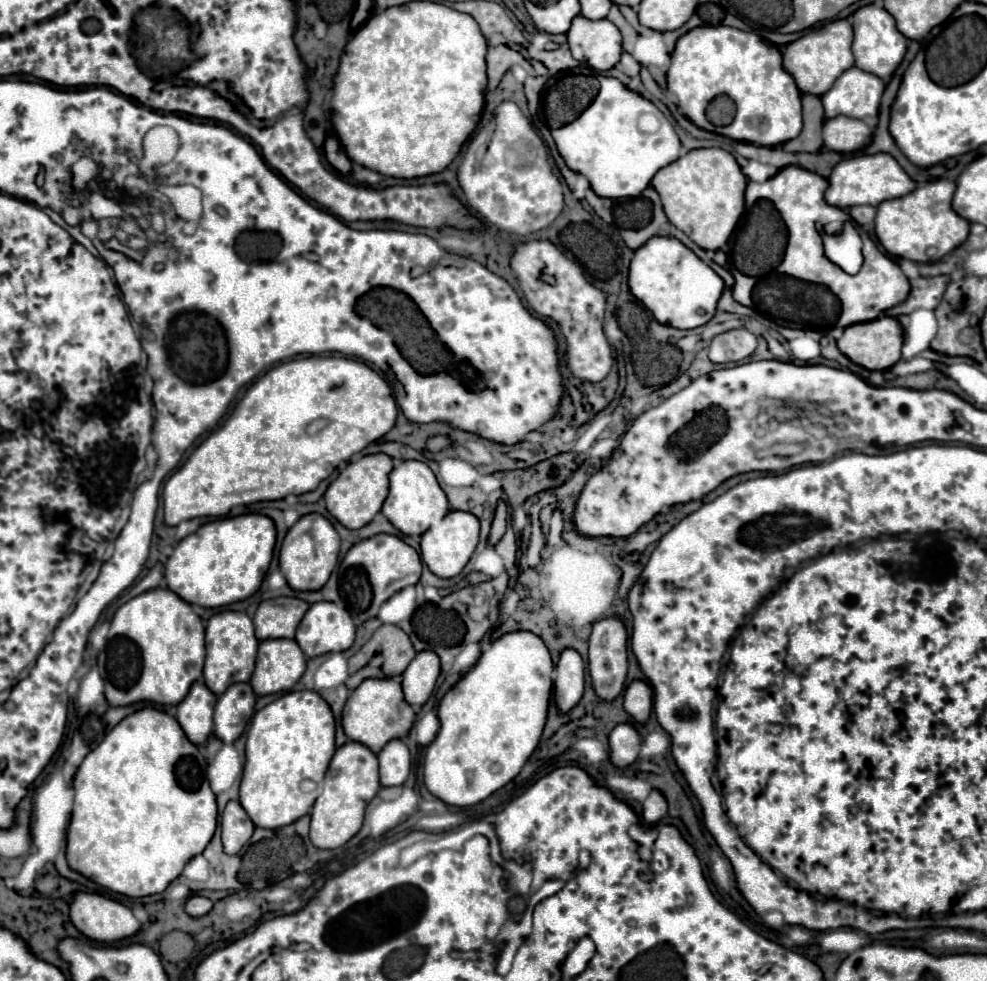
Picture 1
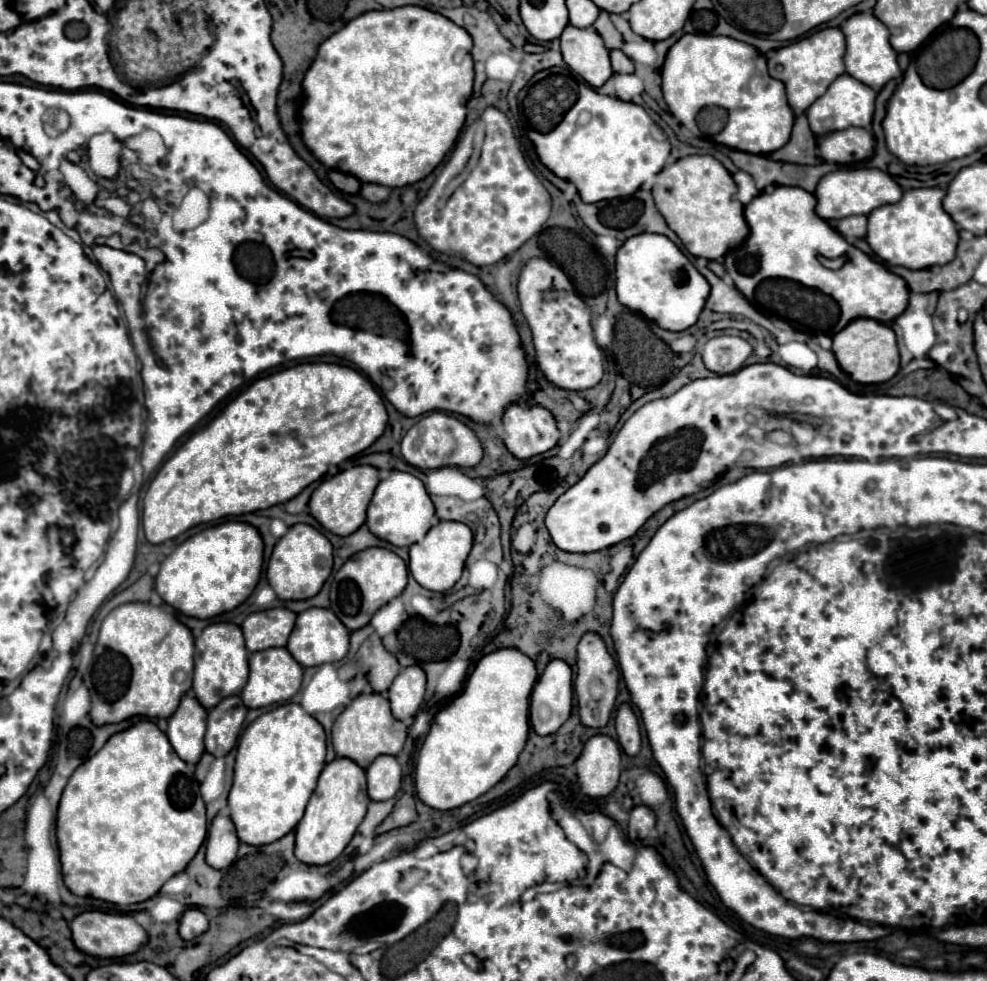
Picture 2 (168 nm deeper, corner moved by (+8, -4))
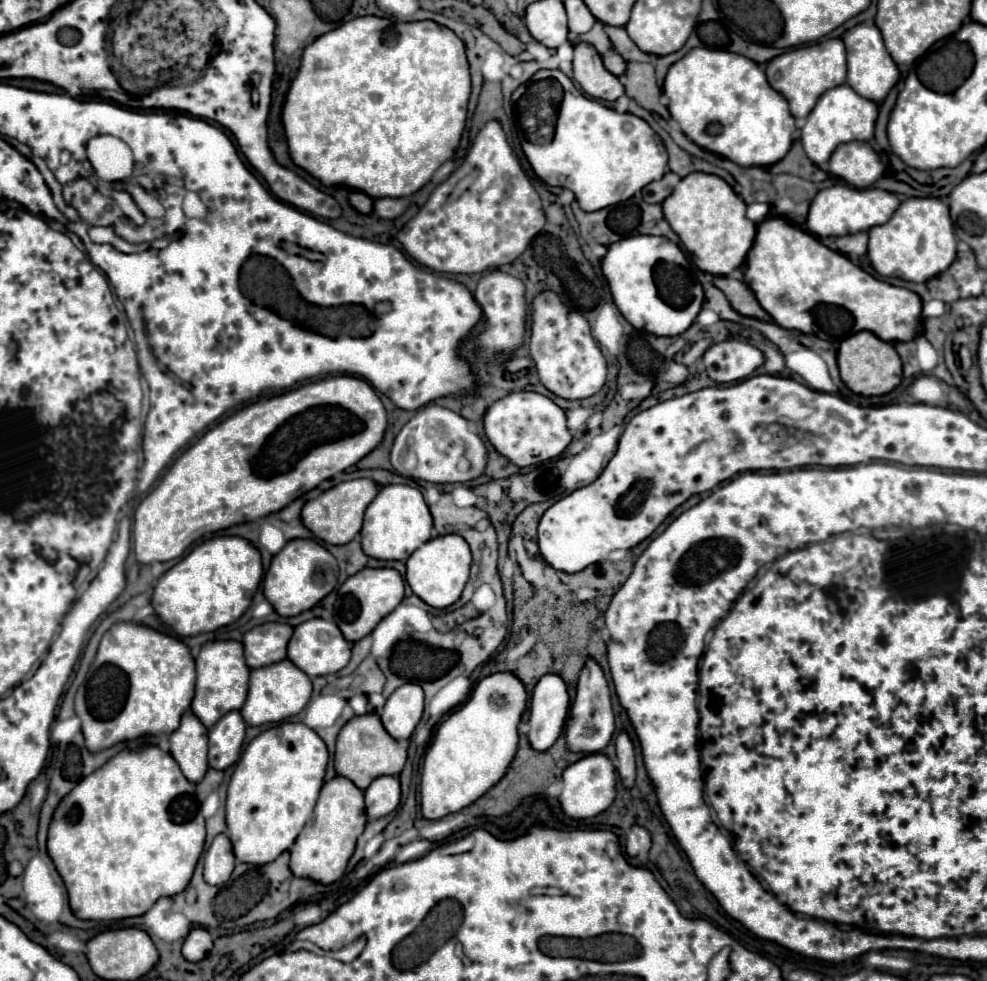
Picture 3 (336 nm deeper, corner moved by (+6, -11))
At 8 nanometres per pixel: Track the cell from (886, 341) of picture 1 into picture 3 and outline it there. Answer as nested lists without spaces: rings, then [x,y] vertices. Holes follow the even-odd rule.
[[[859,332],[841,342],[839,372],[841,372],[841,380],[847,384],[847,388],[861,396],[889,394],[891,390],[895,390],[901,384],[901,378],[903,378],[901,358],[895,352],[895,346],[879,340],[873,332]]]

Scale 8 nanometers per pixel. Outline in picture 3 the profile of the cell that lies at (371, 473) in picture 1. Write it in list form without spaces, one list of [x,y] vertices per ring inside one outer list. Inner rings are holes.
[[[369,478],[341,482],[323,492],[321,496],[317,496],[315,500],[307,502],[301,510],[301,520],[305,528],[309,528],[319,540],[327,544],[347,544],[359,534],[365,508],[373,502],[375,496],[377,496],[377,484]]]

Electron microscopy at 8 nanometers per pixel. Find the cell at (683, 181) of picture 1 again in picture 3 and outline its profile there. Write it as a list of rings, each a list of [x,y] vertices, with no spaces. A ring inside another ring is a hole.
[[[693,172],[679,182],[675,192],[667,196],[661,206],[667,222],[689,250],[699,270],[713,276],[727,276],[744,266],[747,252],[751,250],[757,234],[757,226],[747,220],[746,203],[725,180],[713,174]]]

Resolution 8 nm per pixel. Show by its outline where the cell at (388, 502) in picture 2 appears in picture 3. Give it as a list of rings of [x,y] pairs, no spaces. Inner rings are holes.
[[[391,484],[379,490],[375,500],[365,510],[361,528],[361,548],[375,560],[407,560],[419,546],[433,536],[431,512],[417,488]]]

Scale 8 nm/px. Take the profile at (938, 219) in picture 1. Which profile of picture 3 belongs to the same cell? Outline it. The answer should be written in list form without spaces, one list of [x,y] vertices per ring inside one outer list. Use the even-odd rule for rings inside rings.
[[[907,198],[887,224],[869,230],[869,260],[881,276],[927,282],[945,272],[955,260],[955,232],[947,204],[939,198]]]

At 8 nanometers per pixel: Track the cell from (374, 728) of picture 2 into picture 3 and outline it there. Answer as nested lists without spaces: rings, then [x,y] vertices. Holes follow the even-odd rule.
[[[363,714],[351,718],[339,732],[337,738],[337,752],[335,752],[335,770],[337,776],[351,780],[357,788],[365,790],[371,780],[379,776],[399,776],[407,760],[405,744],[393,740],[387,730],[383,728],[377,714]]]

